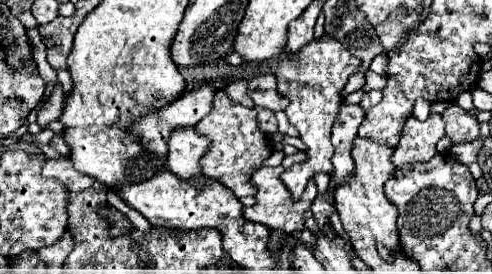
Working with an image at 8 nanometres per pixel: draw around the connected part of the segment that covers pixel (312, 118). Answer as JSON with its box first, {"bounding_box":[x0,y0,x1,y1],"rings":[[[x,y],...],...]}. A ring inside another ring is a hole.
{"bounding_box":[277,34,359,200],"rings":[[[323,34],[321,38],[311,40],[305,44],[299,52],[283,52],[277,62],[277,82],[279,92],[289,98],[289,106],[285,110],[289,122],[299,130],[301,140],[307,144],[307,160],[303,164],[293,164],[289,170],[283,172],[281,180],[291,190],[293,198],[299,200],[307,182],[313,178],[315,172],[331,172],[331,156],[333,156],[333,144],[331,144],[331,126],[339,114],[341,98],[339,92],[347,84],[349,76],[357,72],[359,60],[351,56],[339,40]]]}

